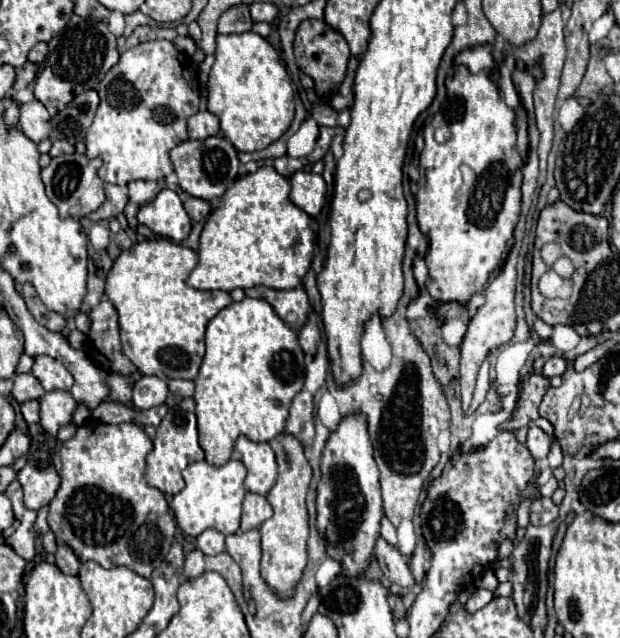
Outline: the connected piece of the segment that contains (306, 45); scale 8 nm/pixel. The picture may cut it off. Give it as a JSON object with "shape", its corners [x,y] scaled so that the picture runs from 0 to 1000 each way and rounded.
{"shape":[[[521,31],[485,34],[485,41],[479,47],[479,60],[476,60],[476,91],[479,91],[485,113],[498,116],[508,125],[508,144],[515,150],[527,147],[531,141],[547,138],[547,132],[556,122],[563,88],[566,85],[563,85],[563,72],[560,72],[556,60],[547,50],[540,50],[537,44],[531,44]]]}

